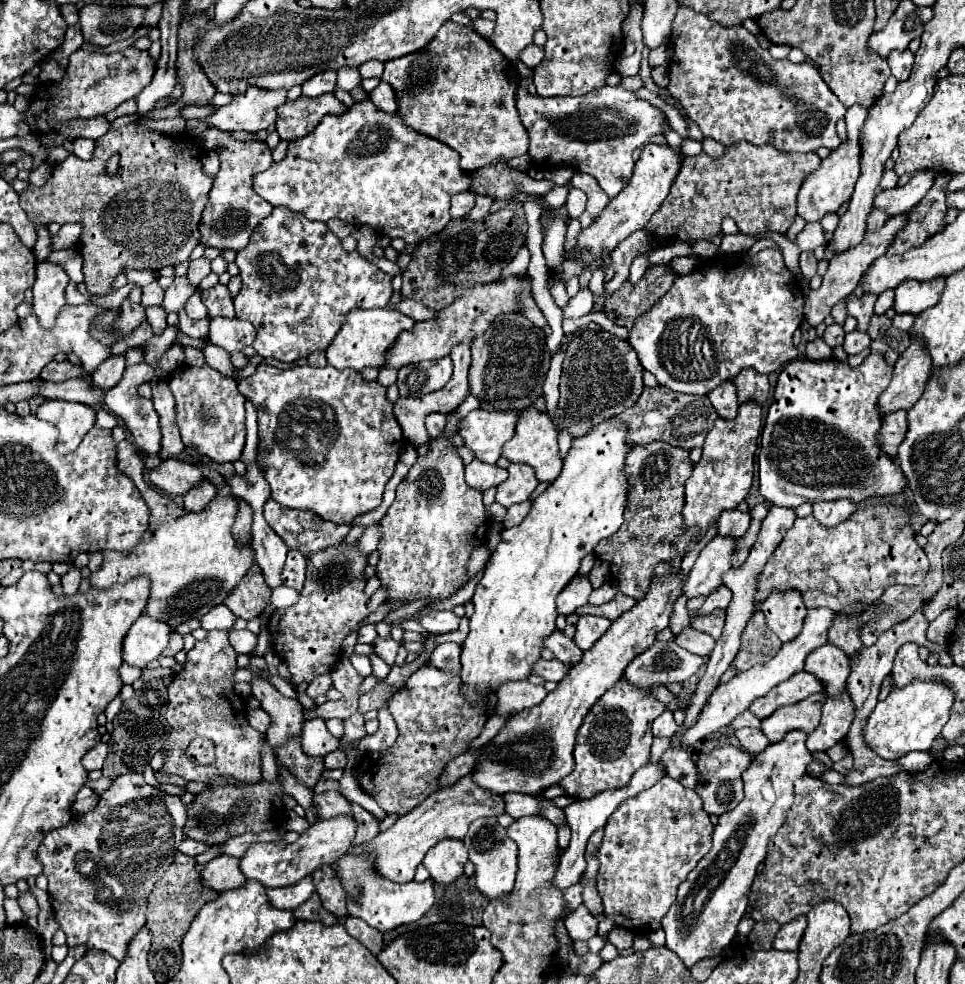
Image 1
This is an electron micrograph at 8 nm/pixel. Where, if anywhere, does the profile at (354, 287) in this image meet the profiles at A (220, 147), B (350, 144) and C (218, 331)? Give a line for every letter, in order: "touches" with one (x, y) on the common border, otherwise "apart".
A: touches (254, 228)
B: touches (300, 212)
C: touches (252, 325)

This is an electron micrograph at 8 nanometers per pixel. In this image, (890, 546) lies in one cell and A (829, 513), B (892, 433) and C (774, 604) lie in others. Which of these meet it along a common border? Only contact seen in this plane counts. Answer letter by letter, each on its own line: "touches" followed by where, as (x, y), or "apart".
A: touches (838, 524)
B: apart
C: touches (786, 589)

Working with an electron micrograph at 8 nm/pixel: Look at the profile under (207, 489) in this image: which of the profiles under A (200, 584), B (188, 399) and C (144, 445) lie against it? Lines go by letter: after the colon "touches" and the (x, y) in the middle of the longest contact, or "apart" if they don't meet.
A: touches (203, 507)
B: apart
C: apart

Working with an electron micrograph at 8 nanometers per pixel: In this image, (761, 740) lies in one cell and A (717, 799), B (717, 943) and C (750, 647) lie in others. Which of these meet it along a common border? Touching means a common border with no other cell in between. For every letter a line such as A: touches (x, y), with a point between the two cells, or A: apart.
A: touches (747, 751)
B: touches (761, 751)
C: apart

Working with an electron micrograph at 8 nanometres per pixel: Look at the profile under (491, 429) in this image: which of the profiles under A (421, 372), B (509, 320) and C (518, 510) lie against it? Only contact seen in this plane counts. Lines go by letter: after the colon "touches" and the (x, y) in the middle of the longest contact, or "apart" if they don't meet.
A: apart
B: touches (499, 410)
C: apart

